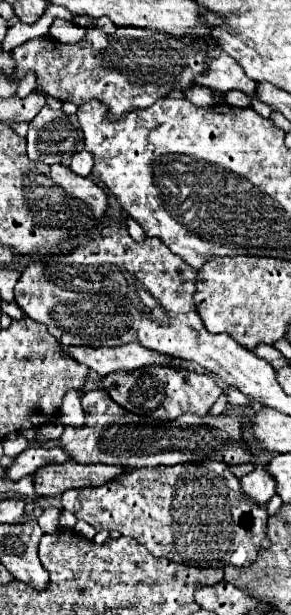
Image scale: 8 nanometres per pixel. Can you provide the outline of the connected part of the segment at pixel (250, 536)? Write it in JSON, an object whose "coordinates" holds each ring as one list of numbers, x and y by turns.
{"coordinates":[[205,459,199,465,133,469,101,487,69,489,63,493,63,509,97,531,115,529,135,539,155,557,195,567,251,565,261,549,261,539,265,539,269,519,265,507,245,497,229,465,215,459]]}

